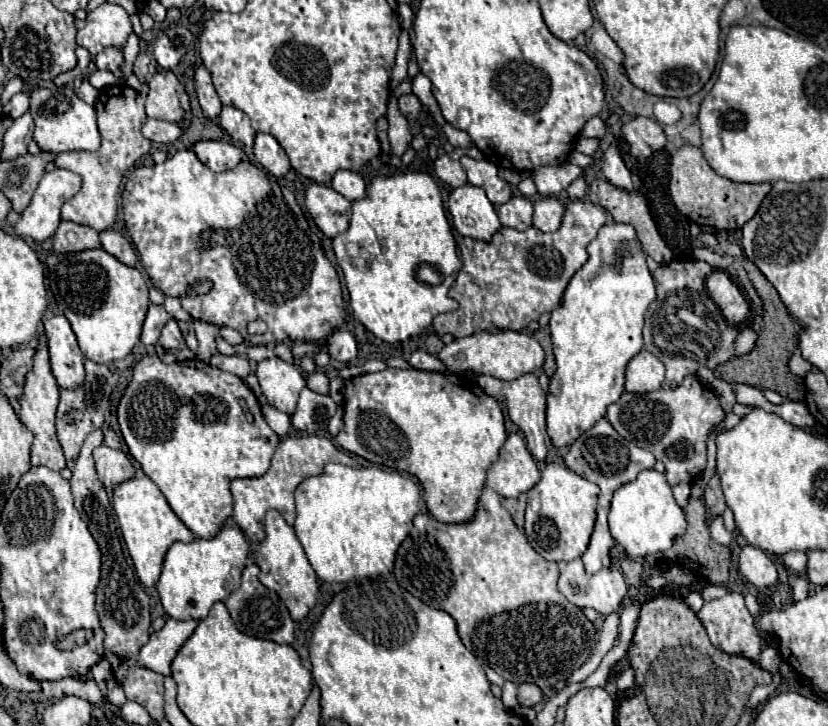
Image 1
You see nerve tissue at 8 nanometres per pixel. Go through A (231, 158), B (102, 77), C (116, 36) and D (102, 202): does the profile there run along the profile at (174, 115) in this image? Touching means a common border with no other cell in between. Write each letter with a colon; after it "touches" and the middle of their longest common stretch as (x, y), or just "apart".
A: apart
B: apart
C: apart
D: touches (145, 108)

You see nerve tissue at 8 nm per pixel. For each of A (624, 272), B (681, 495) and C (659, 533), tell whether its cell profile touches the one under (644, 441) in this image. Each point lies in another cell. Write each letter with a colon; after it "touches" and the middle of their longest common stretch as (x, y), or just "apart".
A: touches (613, 403)
B: touches (681, 482)
C: touches (666, 480)

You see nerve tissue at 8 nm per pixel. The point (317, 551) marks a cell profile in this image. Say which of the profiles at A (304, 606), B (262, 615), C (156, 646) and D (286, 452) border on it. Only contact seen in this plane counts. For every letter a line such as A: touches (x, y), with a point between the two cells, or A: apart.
A: touches (306, 554)
B: apart
C: apart
D: touches (316, 475)

